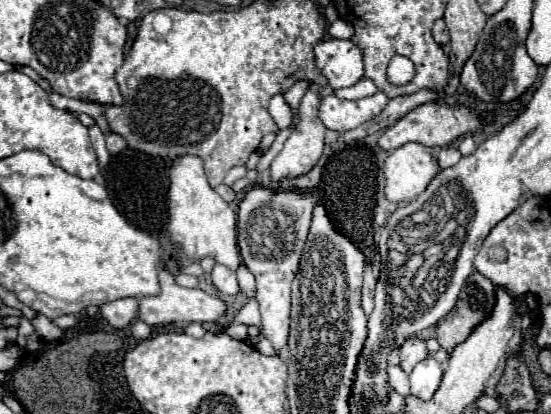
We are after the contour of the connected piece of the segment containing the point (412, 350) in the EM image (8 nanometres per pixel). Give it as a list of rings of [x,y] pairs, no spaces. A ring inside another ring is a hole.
[[[414,336],[414,338],[408,338],[402,348],[400,348],[400,358],[402,358],[402,364],[400,368],[404,372],[412,372],[412,368],[422,362],[424,358],[428,358],[428,348],[426,348],[426,340]]]

